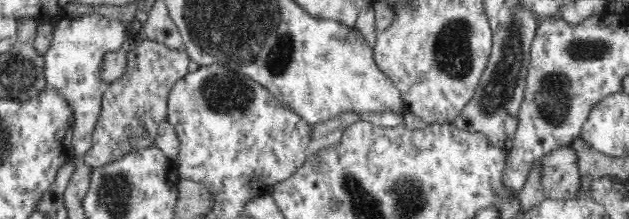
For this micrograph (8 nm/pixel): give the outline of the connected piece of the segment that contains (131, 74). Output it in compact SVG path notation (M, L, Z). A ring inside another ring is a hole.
M149 39L140 41L135 50L129 50L127 53L127 70L125 73L120 79L115 80L111 85L107 85L105 90L102 90L99 118L94 124L92 145L89 152L84 154L81 159L89 167L95 168L117 160L132 150L153 146L159 123L168 119L168 94L173 85L182 80L193 68L192 59L184 48L170 48L165 44Z

